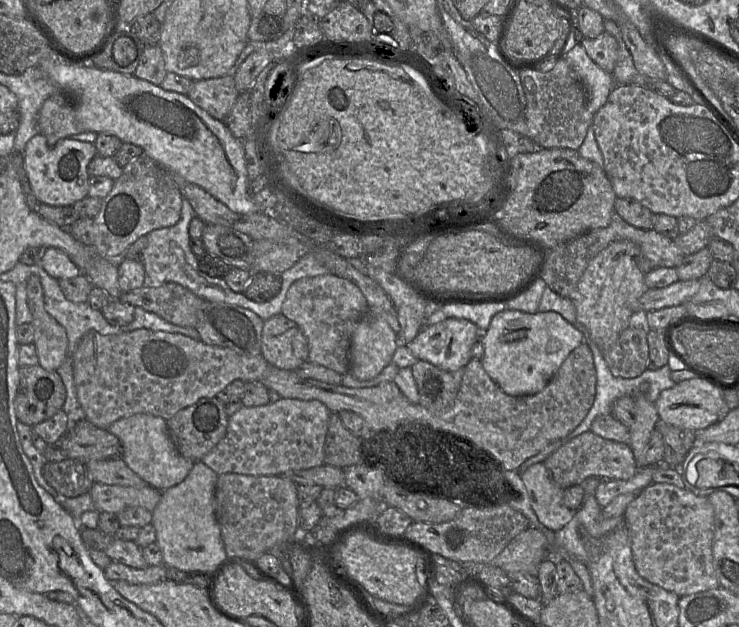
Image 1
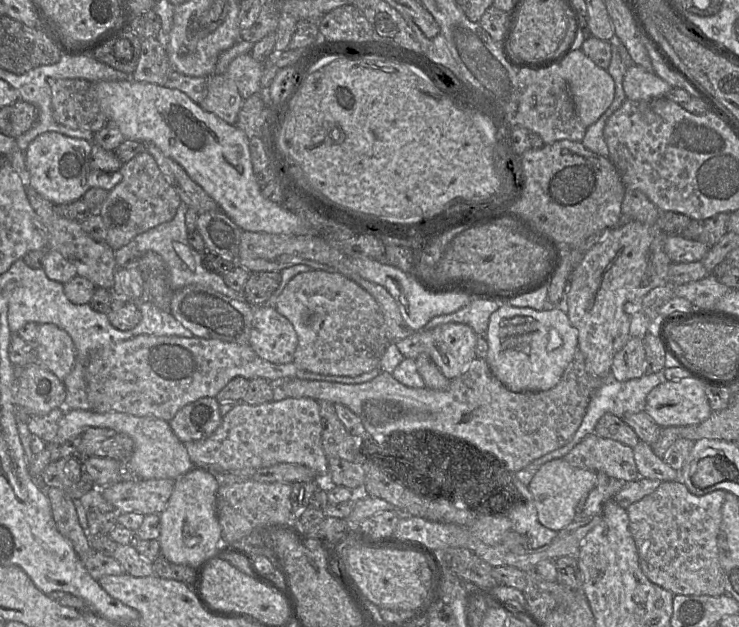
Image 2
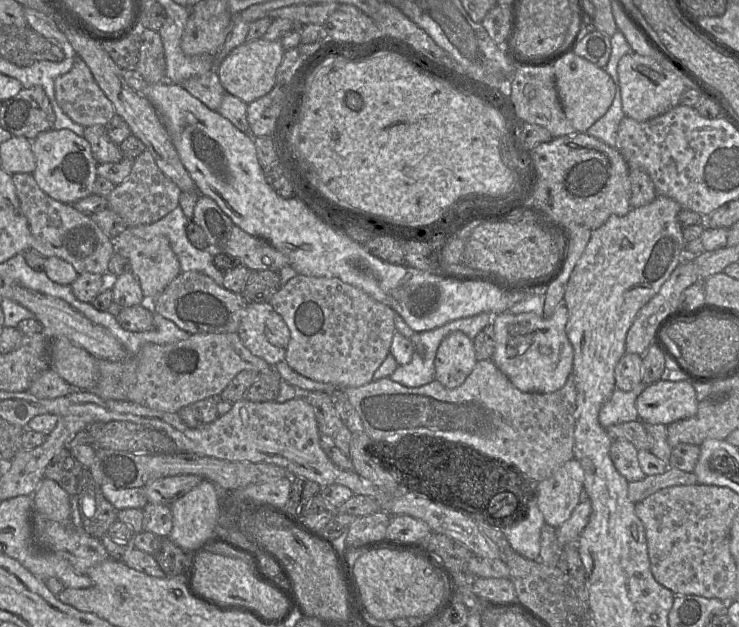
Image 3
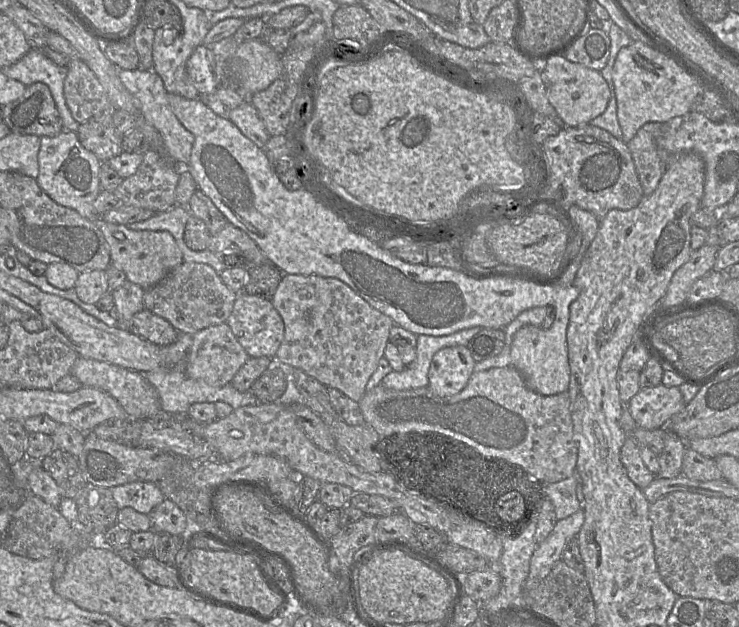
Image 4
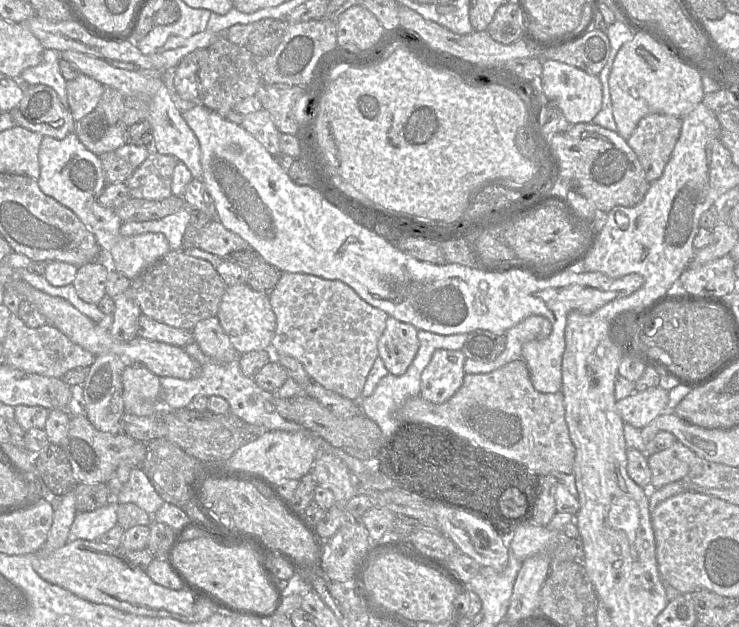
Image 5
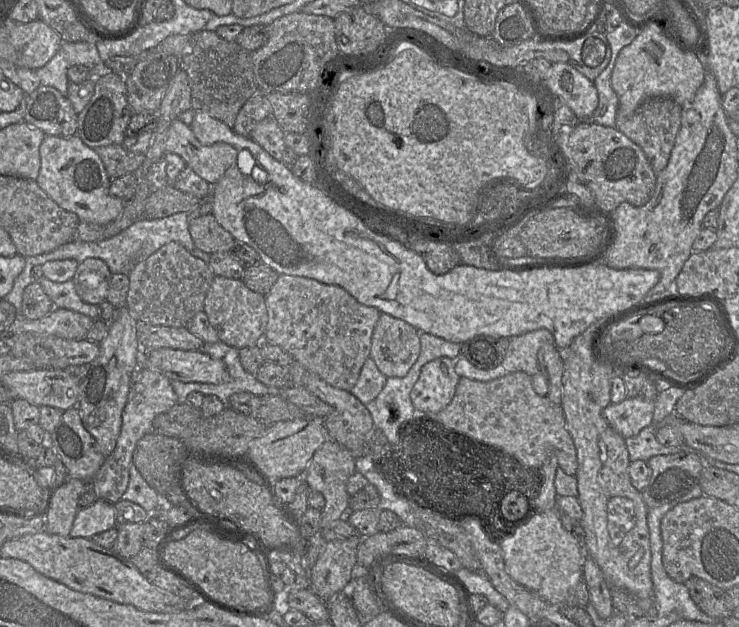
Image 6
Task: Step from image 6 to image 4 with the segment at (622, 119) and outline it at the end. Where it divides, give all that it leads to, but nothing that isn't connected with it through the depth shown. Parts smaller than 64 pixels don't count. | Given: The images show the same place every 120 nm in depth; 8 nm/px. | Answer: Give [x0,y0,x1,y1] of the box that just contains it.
[627,122,666,196]

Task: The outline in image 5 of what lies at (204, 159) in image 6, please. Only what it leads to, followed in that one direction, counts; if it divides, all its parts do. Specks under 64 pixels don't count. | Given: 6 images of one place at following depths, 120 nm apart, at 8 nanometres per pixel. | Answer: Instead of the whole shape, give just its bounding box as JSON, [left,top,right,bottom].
[61,50,202,179]

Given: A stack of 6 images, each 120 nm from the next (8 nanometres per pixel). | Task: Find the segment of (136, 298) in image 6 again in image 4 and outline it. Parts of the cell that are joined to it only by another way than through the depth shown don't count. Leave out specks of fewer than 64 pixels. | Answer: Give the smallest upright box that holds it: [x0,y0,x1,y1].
[143,261,237,334]

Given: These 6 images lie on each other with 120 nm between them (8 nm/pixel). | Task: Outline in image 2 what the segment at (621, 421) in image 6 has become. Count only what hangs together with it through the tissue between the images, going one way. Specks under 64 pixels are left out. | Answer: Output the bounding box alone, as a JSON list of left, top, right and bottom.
[645,376,712,428]

